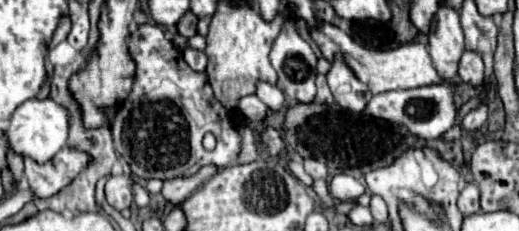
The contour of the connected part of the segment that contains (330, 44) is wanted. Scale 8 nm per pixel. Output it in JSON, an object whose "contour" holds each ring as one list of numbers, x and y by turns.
{"contour":[[322,24,318,30,310,30,312,40,318,44,322,56,326,60,334,60,336,52,344,54,346,64,354,70,354,74,370,86,374,94,388,92,388,90,404,90,404,88,418,88,428,84,440,84,444,78,440,78,438,70,432,66,432,58,428,54,428,46,420,42,408,42,400,48,381,50,371,46,364,46,363,43,355,40,351,35,342,32,336,26]]}

